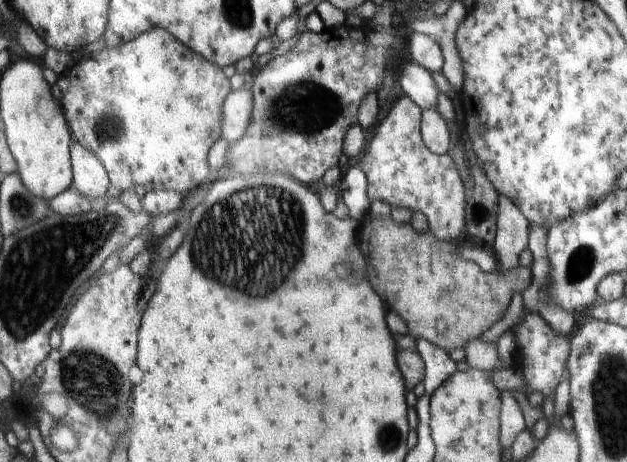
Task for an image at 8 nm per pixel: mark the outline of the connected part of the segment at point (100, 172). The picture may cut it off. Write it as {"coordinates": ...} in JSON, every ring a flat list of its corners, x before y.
{"coordinates":[[76,142,71,147,72,167,75,170,75,182,73,186,90,200,106,196,108,191,107,168,103,166,97,155,88,148]]}

